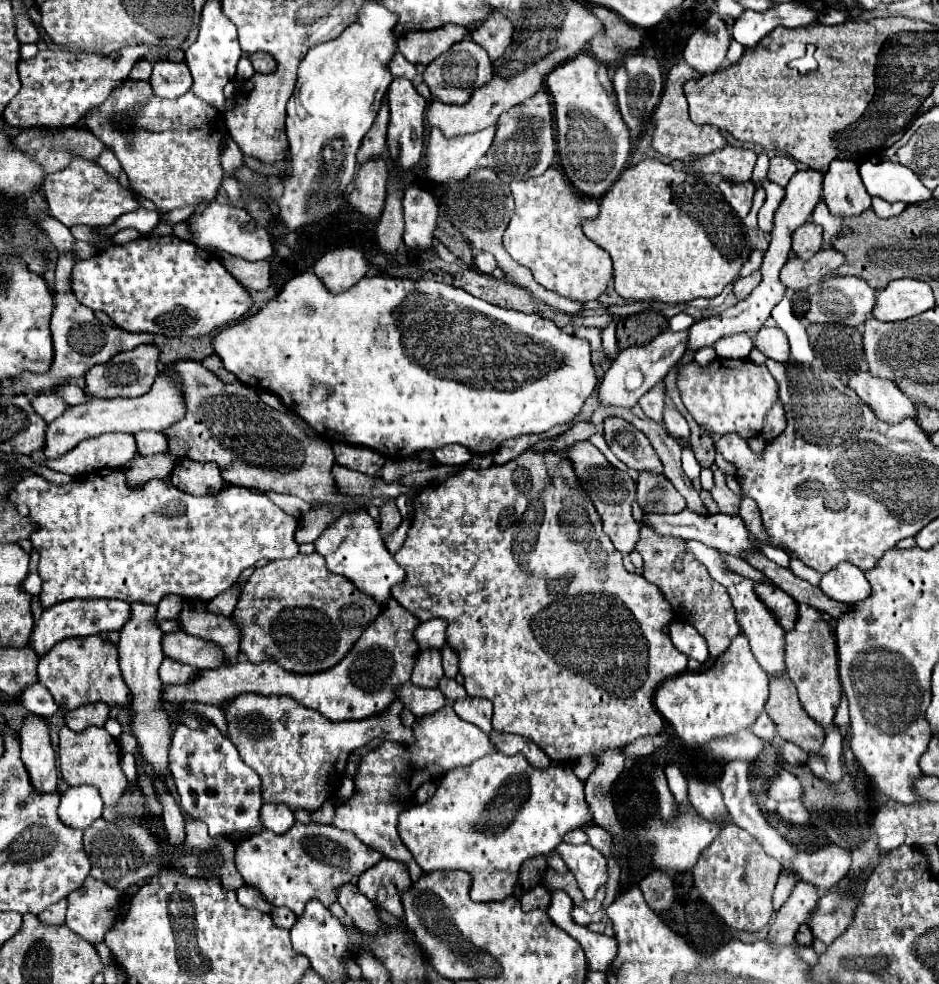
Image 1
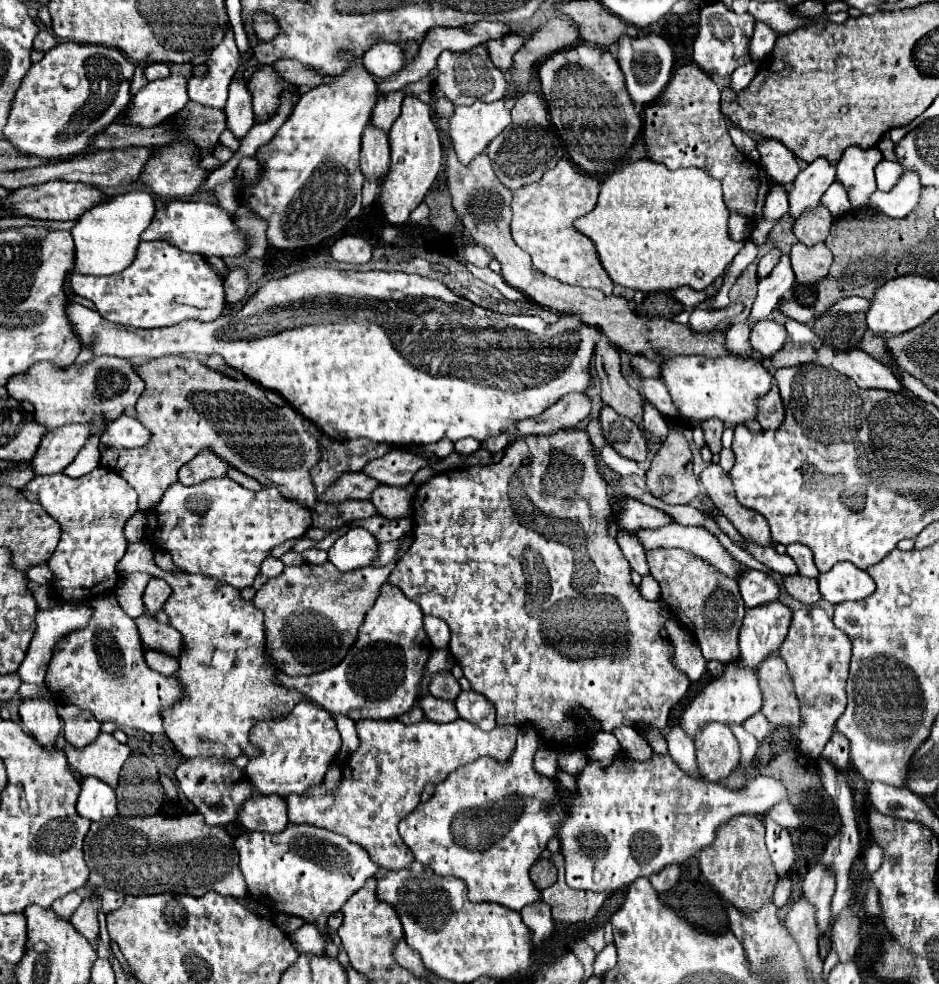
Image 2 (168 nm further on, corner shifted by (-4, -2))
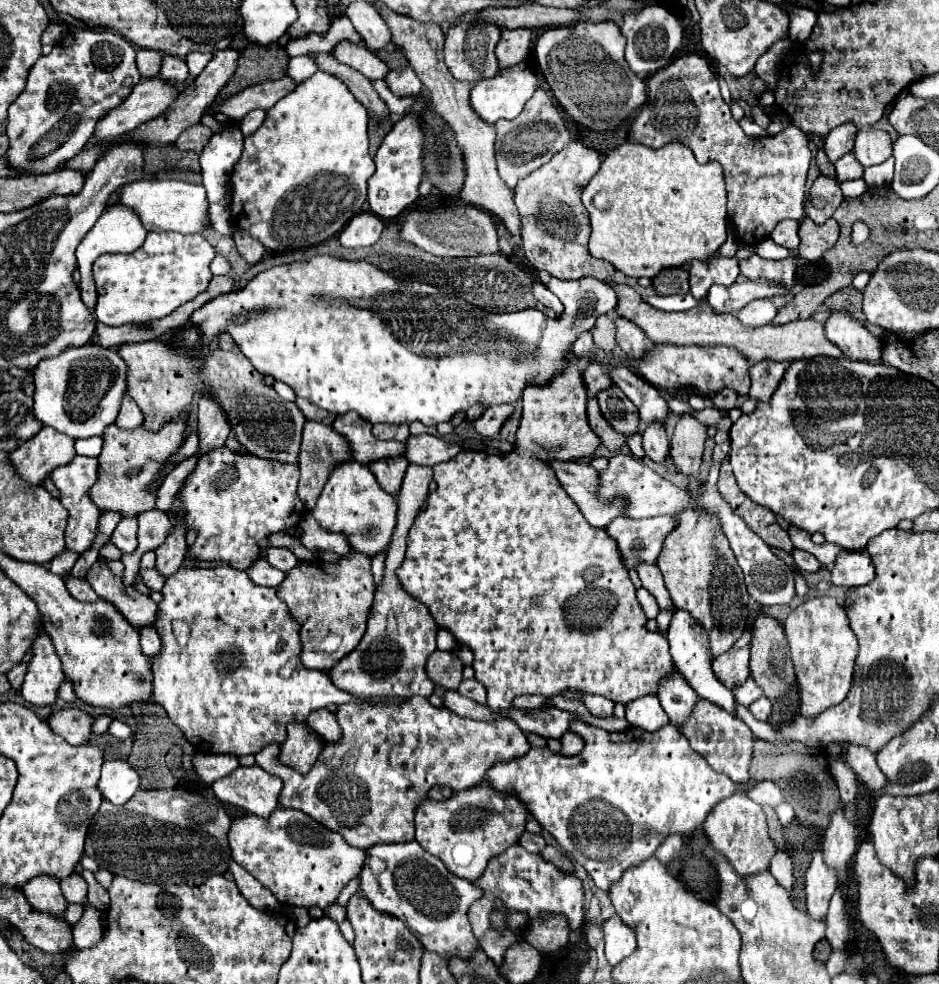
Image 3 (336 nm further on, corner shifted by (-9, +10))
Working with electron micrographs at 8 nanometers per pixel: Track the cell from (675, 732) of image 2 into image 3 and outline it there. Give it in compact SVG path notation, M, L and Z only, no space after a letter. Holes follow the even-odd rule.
M674 672L672 676L666 676L666 680L662 680L658 698L670 718L670 724L676 728L680 728L690 718L698 702L696 692L690 688L684 676L680 676L680 672Z

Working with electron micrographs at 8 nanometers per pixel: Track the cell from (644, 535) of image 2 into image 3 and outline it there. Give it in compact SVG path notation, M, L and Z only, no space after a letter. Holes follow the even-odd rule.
M618 516L606 528L606 532L618 542L624 554L626 568L636 568L640 562L656 562L666 536L676 528L672 516L654 518L628 518Z

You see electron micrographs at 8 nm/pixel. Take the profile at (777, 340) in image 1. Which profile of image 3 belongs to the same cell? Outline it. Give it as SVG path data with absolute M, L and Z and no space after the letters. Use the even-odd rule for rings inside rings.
M764 298L764 300L754 300L752 304L746 304L742 310L738 310L736 318L744 324L744 326L752 326L752 328L760 328L760 326L768 326L772 324L772 320L776 318L778 310L776 306Z

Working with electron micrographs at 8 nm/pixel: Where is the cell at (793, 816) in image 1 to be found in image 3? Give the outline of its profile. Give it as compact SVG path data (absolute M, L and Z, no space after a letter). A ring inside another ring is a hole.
M764 780L764 782L758 782L750 792L748 792L748 798L752 798L754 802L762 804L762 806L780 806L784 802L784 794L782 790L770 782L770 780Z

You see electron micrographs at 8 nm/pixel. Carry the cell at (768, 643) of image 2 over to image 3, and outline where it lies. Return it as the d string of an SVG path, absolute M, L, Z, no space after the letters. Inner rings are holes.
M756 606L750 612L748 618L748 626L742 632L742 636L738 638L738 642L726 650L724 654L716 656L712 660L712 670L716 674L716 678L722 684L728 684L728 688L732 688L732 684L742 684L748 676L750 676L750 668L748 668L748 660L750 660L750 642L752 642L752 628L754 628L754 620L762 614L762 608Z

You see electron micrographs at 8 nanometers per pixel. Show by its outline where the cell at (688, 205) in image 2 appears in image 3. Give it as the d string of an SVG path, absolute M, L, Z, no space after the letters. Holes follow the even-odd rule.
M626 142L606 154L600 172L582 192L582 204L592 222L590 254L610 262L616 270L632 278L654 278L660 270L680 268L692 260L706 262L726 242L726 196L724 172L718 162L700 164L684 144L664 144L654 150Z

